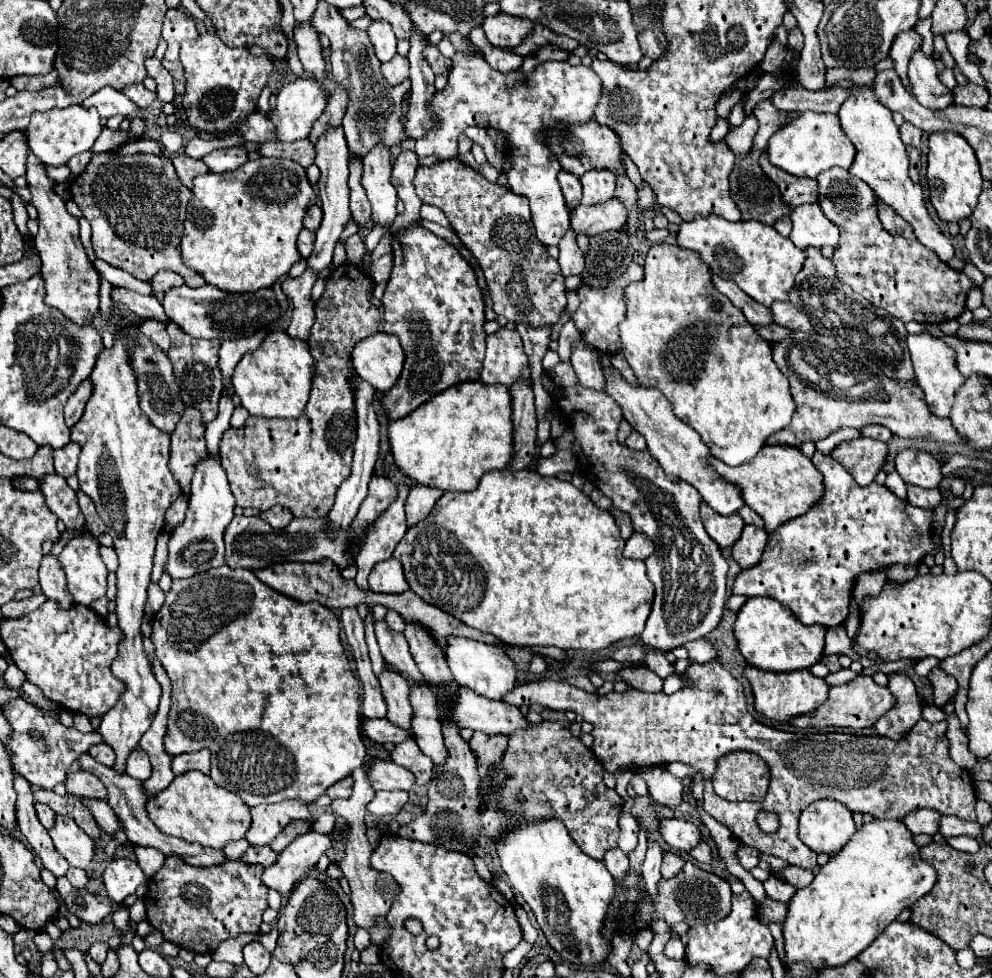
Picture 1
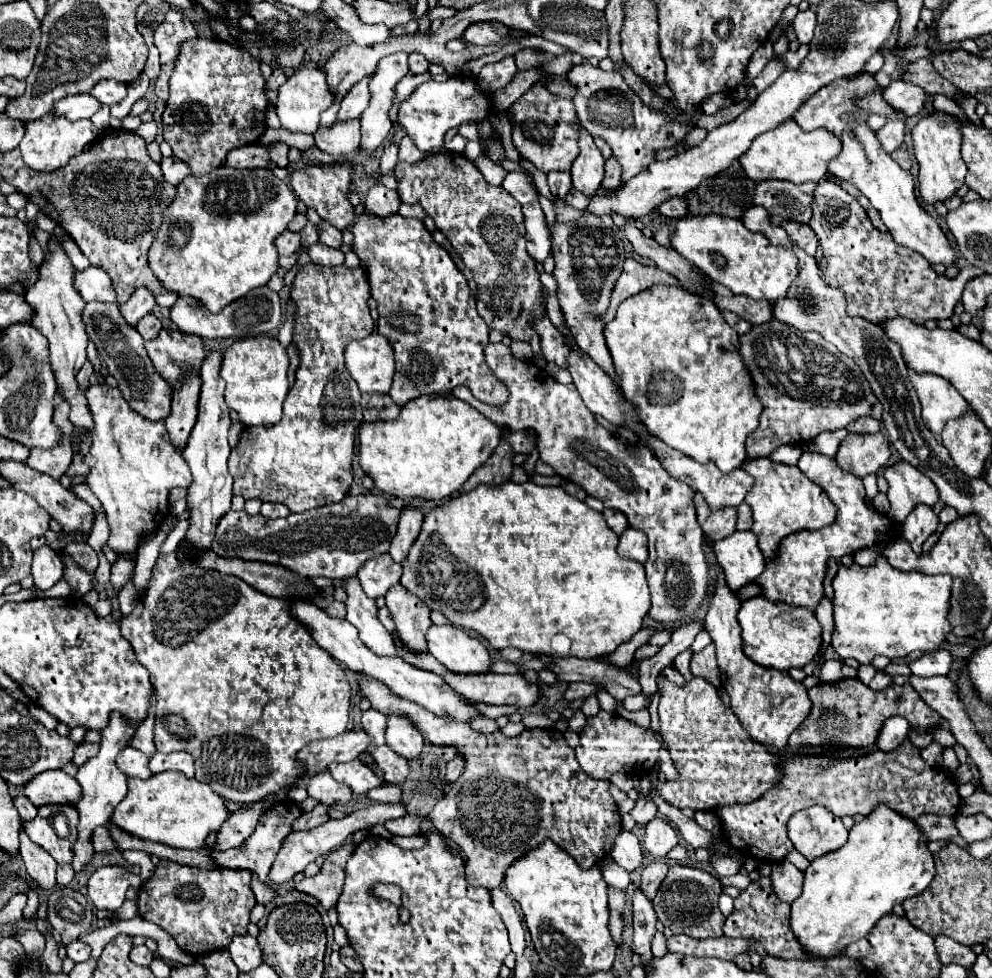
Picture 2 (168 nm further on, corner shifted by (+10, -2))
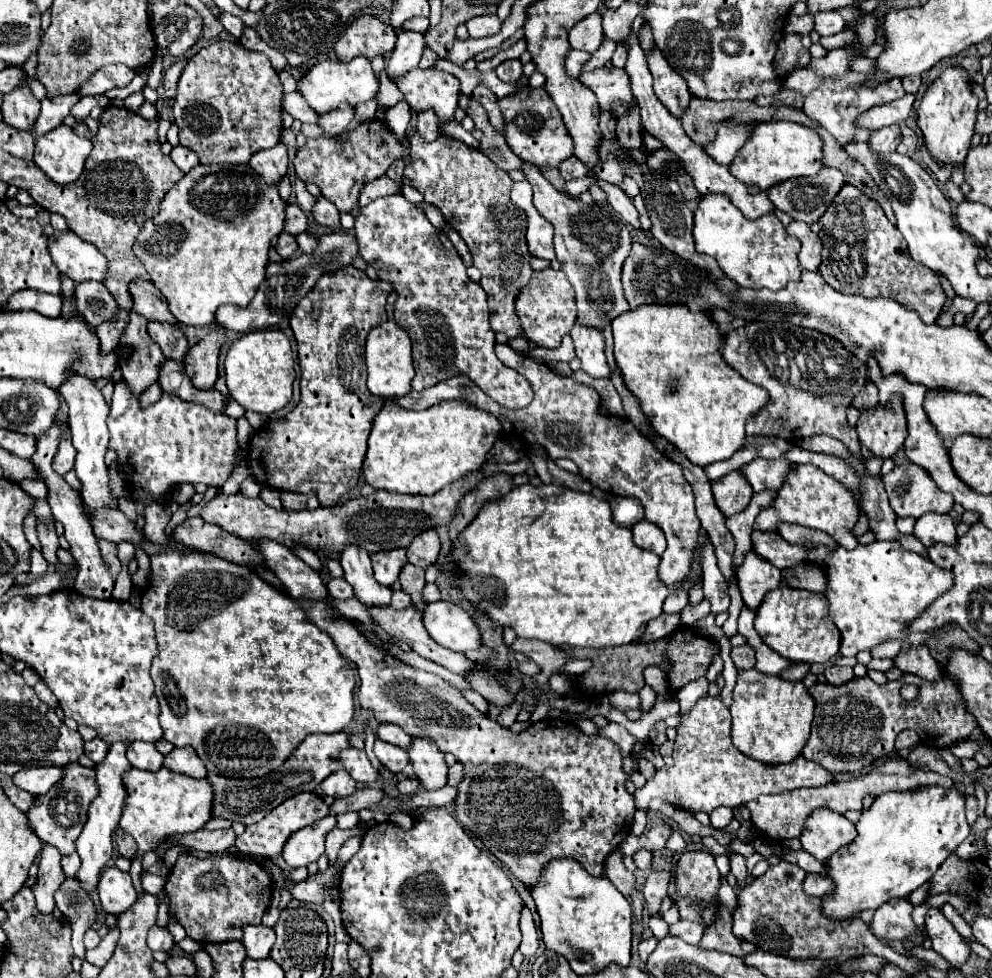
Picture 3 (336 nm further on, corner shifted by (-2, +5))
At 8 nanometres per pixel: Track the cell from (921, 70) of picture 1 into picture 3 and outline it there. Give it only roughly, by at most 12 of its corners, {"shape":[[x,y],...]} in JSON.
{"shape":[[914,94],[860,114],[856,128],[878,130],[908,118]]}

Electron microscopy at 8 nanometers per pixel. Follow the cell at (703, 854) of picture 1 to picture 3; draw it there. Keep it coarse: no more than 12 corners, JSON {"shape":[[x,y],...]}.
{"shape":[[678,830],[668,838],[666,848],[684,852],[686,840]]}

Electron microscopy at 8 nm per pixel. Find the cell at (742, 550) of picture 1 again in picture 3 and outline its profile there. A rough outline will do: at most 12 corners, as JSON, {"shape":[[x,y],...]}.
{"shape":[[754,554],[738,570],[738,586],[756,610],[782,576]]}

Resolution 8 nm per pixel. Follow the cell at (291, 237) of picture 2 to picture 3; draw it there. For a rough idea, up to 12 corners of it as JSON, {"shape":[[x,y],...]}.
{"shape":[[280,234],[276,252],[282,260],[290,260],[298,248],[294,236]]}

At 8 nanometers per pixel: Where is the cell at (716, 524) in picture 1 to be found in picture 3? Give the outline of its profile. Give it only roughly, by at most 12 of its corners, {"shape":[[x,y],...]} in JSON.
{"shape":[[746,476],[712,480],[724,516],[742,512],[754,494]]}

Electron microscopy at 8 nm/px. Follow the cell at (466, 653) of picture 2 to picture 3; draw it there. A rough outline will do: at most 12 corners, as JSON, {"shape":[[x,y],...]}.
{"shape":[[428,602],[430,638],[454,652],[480,648],[472,616],[458,604]]}

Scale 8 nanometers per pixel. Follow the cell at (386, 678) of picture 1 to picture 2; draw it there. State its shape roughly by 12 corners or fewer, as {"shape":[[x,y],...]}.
{"shape":[[388,715],[386,745],[406,759],[424,737],[406,715]]}

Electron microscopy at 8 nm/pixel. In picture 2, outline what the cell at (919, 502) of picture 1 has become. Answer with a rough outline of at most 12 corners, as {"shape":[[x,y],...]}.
{"shape":[[916,505],[904,519],[904,539],[914,553],[936,531],[930,505]]}

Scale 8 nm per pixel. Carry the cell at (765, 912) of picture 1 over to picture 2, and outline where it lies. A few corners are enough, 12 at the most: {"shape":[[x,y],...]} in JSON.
{"shape":[[770,877],[734,899],[724,935],[762,941],[772,957],[806,959],[790,905]]}

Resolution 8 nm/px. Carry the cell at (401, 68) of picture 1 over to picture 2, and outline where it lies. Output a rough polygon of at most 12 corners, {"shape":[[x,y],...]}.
{"shape":[[370,77],[342,99],[338,119],[360,117],[370,103]]}

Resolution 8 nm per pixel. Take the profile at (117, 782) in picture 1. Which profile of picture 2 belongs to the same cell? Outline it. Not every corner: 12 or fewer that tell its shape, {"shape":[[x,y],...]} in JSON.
{"shape":[[278,801],[238,849],[208,853],[222,869],[250,869],[264,883],[302,809]]}

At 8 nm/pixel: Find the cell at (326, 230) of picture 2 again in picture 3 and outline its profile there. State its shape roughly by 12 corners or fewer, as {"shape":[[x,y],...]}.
{"shape":[[322,194],[314,202],[312,216],[332,230],[340,228],[340,212]]}

